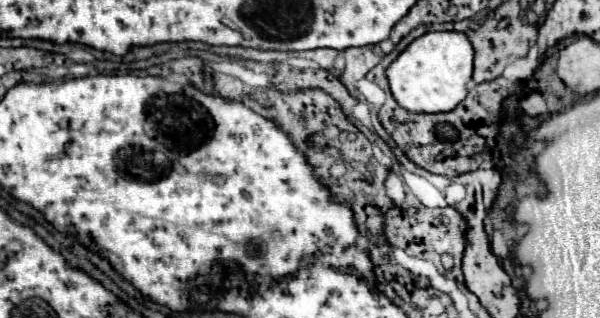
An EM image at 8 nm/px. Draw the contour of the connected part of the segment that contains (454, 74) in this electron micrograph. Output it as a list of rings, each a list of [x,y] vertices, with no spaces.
[[[424,33],[414,39],[386,69],[392,97],[396,103],[414,113],[446,113],[464,101],[468,89],[466,83],[472,79],[474,51],[464,33]]]

